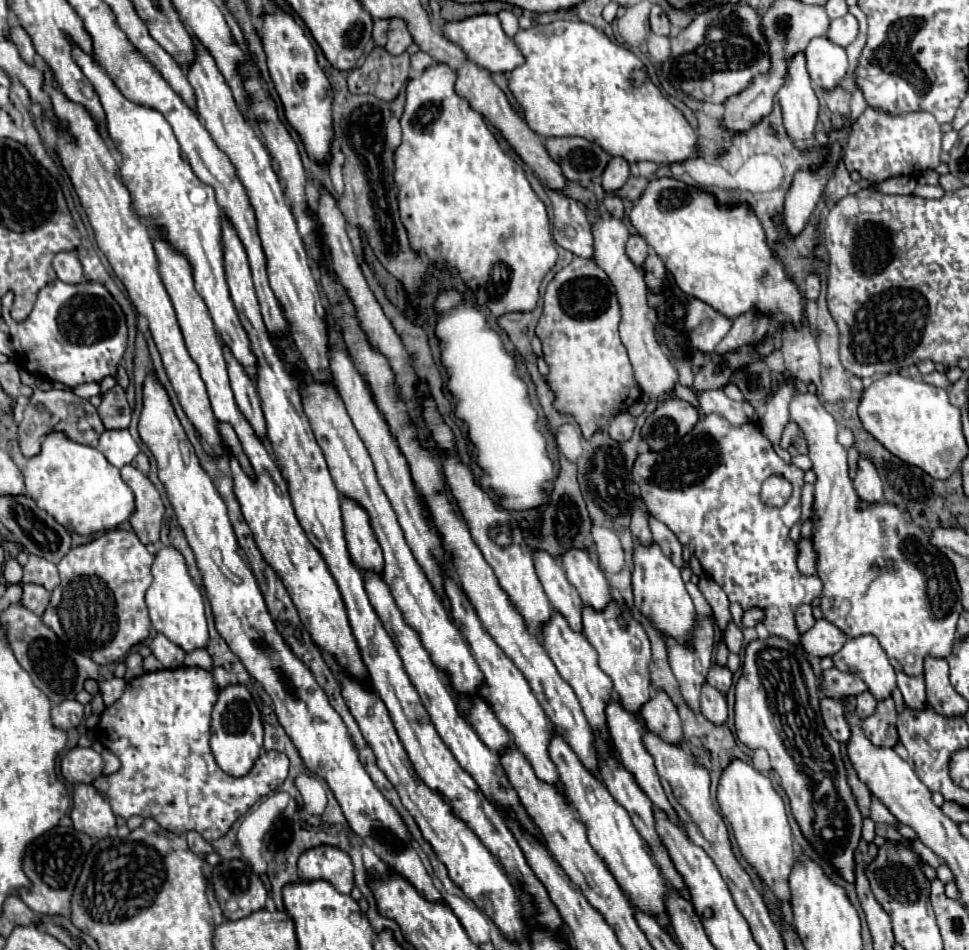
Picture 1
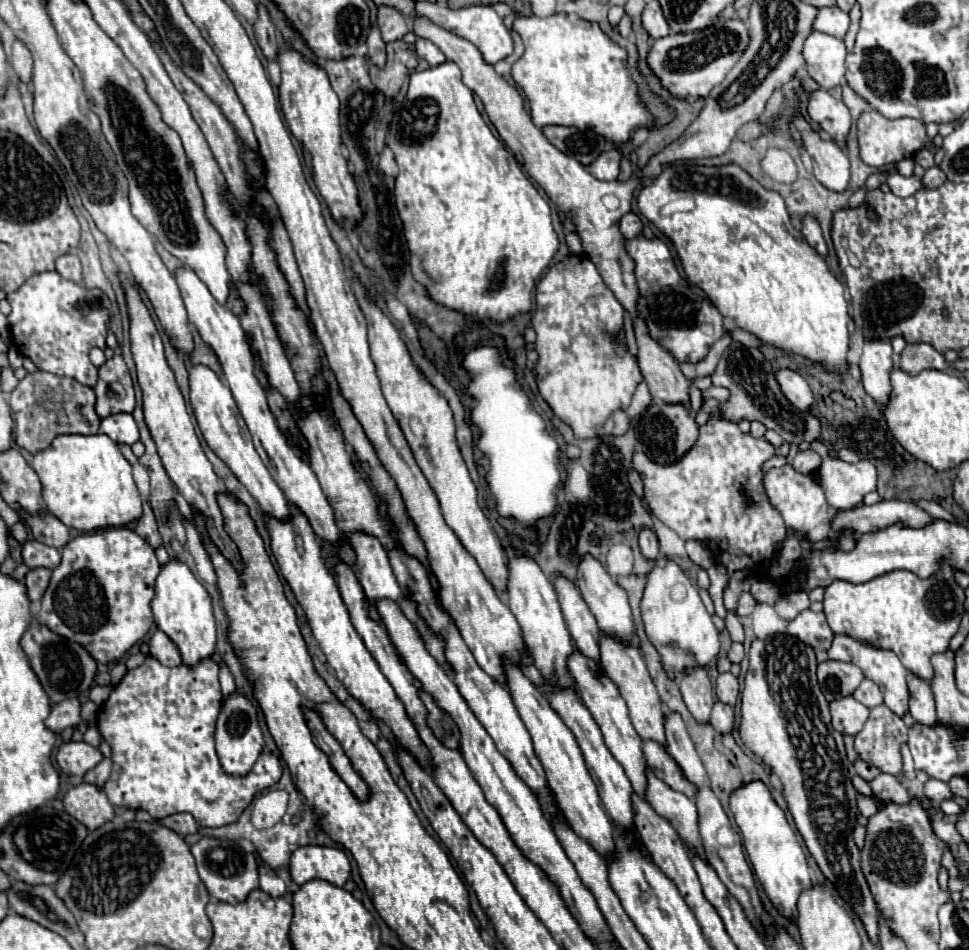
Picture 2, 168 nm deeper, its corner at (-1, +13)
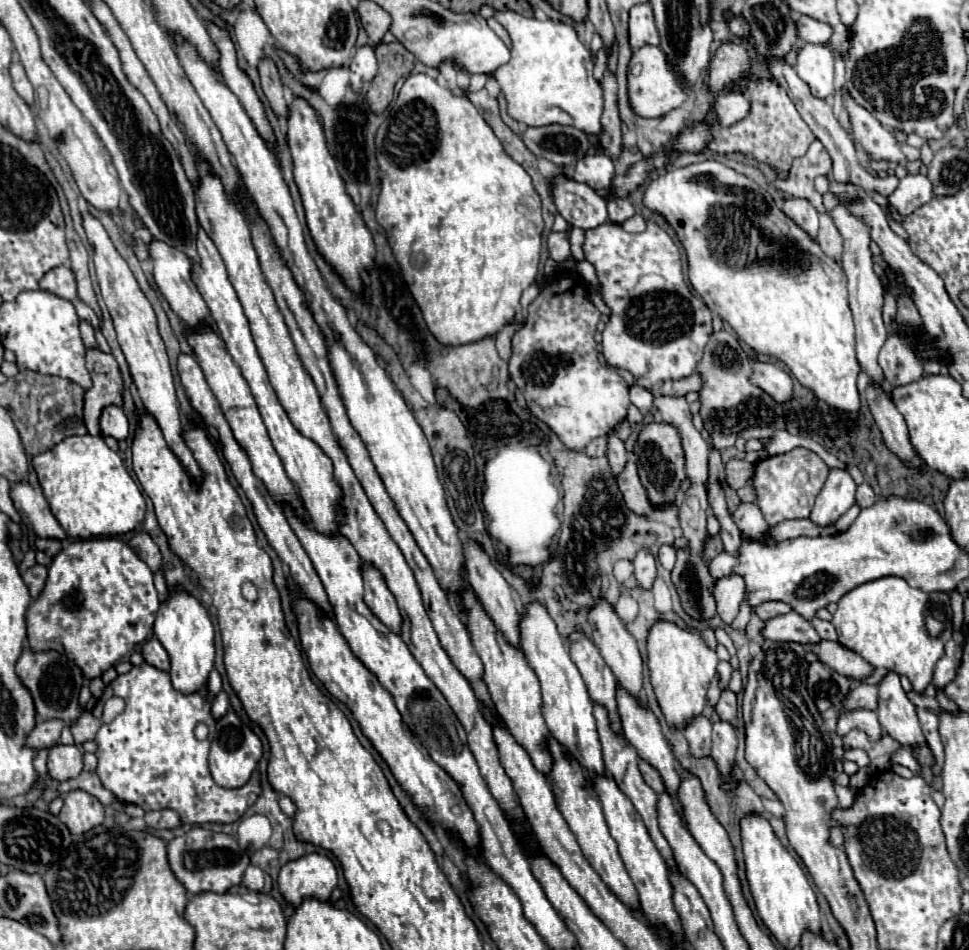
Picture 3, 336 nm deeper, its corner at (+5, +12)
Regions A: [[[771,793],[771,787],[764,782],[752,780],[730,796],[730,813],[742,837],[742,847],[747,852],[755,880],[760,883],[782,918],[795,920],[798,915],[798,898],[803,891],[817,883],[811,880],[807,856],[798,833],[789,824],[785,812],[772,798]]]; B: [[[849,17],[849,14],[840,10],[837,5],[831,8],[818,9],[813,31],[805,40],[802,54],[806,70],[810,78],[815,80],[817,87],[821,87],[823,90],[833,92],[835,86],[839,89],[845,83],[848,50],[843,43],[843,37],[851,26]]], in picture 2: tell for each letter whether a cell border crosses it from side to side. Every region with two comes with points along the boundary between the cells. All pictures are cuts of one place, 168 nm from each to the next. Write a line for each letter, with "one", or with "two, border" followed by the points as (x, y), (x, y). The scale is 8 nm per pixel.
A: one
B: two, border (813, 31), (822, 31), (842, 39)

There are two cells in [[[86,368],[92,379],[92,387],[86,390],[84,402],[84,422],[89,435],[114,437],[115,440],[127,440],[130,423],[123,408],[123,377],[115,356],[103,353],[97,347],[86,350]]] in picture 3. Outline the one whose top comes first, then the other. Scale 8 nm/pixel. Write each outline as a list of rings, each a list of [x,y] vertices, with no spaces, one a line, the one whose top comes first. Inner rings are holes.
[[[97,347],[86,350],[86,368],[92,379],[92,387],[86,390],[84,422],[89,435],[97,436],[100,417],[105,407],[123,407],[123,377],[115,356],[103,353]]]
[[[111,405],[103,409],[100,417],[100,431],[101,436],[114,437],[115,440],[127,440],[130,432],[130,423],[123,407]]]

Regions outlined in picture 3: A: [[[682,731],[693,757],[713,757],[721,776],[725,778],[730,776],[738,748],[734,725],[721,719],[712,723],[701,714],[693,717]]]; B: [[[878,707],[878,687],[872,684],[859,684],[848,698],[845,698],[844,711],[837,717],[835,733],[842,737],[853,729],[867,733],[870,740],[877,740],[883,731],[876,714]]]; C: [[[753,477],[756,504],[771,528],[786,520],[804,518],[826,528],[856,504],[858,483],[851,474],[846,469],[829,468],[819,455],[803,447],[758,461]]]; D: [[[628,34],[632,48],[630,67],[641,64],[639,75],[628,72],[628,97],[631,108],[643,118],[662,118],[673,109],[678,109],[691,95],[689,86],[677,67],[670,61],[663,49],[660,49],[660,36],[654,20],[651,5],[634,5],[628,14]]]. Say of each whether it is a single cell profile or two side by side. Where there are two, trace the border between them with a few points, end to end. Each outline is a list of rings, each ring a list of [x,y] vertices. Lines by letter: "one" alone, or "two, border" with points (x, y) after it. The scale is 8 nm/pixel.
A: two, border (712, 723), (711, 739), (710, 755)
B: two, border (844, 709), (869, 708), (875, 711)
C: two, border (830, 468), (816, 495), (808, 517)
D: two, border (659, 46), (645, 44), (632, 50)

